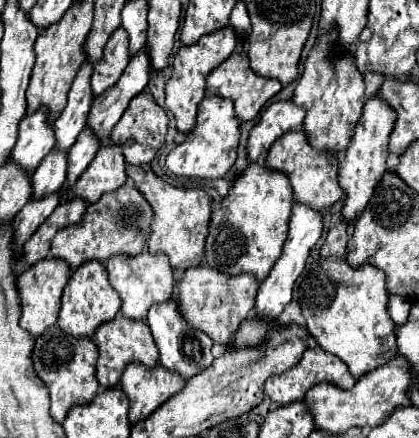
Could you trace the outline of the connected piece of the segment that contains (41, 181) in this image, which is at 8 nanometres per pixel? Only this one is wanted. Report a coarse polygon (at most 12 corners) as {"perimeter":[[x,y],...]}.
{"perimeter":[[50,151],[32,175],[32,197],[60,189],[68,159]]}

